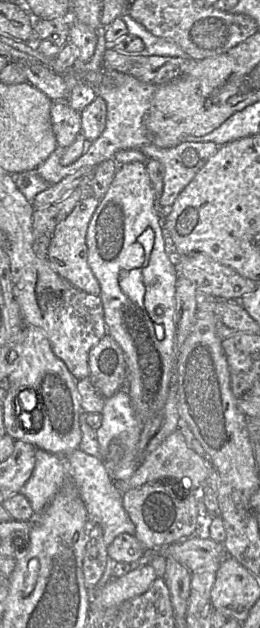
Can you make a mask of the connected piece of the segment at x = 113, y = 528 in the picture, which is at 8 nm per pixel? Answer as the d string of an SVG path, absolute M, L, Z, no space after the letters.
M36 449L33 472L20 492L29 500L35 517L46 509L69 482L82 499L90 524L97 524L103 529L103 541L106 546L122 533L134 535L135 525L123 508L122 494L115 487L115 482L110 477L109 469L102 457L88 455L79 449L66 455Z

